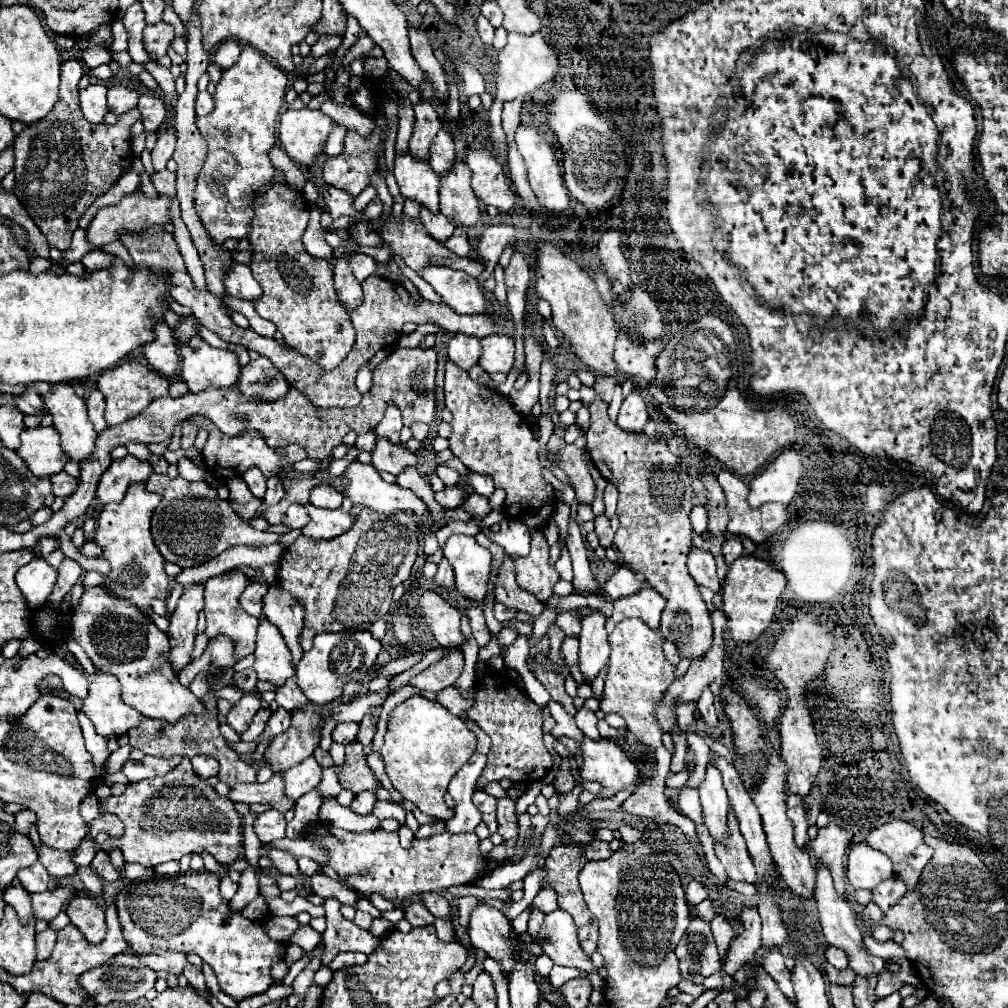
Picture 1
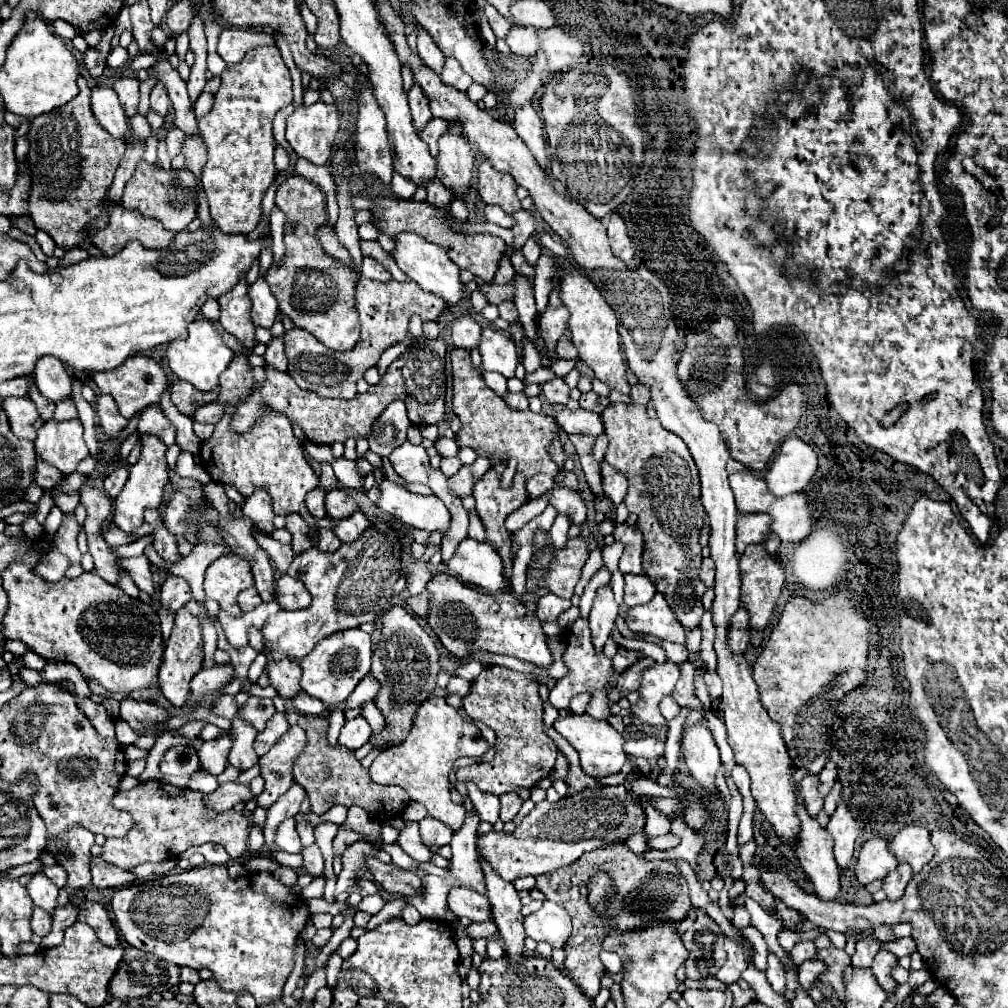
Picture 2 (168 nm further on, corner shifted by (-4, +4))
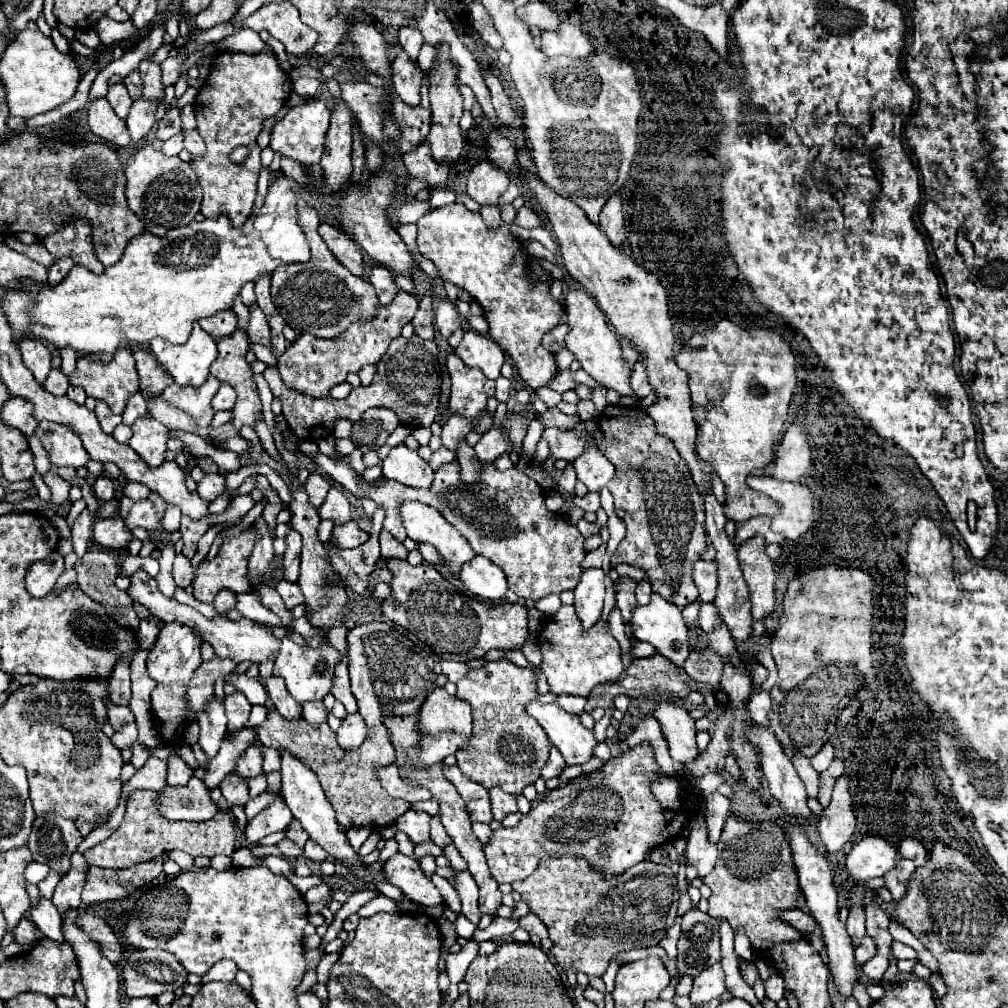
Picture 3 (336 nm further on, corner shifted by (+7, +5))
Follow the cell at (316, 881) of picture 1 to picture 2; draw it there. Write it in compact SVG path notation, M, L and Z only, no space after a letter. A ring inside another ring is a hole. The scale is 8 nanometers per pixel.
M311 844L309 848L303 848L303 868L311 874L311 876L319 876L323 874L323 856L317 844Z

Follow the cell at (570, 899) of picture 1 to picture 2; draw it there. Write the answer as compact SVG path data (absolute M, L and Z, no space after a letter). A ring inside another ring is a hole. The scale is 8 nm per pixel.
M611 844L607 848L597 848L595 852L583 854L573 864L567 864L555 872L541 874L535 878L537 888L547 896L547 900L563 906L573 922L573 934L565 946L565 970L573 976L575 984L583 990L587 998L595 998L601 988L601 978L605 966L599 960L603 938L615 926L619 930L631 930L641 926L651 926L655 922L681 922L687 918L691 906L687 880L681 870L671 860L645 860L629 850L627 844ZM597 872L607 872L613 880L613 896L609 898L605 916L599 916L587 902L591 878Z

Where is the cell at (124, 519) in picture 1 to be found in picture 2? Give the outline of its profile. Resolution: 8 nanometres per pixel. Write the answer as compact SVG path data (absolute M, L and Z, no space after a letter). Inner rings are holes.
M151 434L141 436L141 456L139 456L137 464L129 468L129 478L125 482L125 488L115 500L113 522L117 528L131 532L145 522L143 520L145 508L159 508L161 498L163 498L163 486L169 482L169 468L167 468L165 452L167 452L167 446L161 442L161 438L151 436Z

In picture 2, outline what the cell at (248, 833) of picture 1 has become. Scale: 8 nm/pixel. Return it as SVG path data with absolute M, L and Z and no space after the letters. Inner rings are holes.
M291 726L279 738L279 742L265 756L259 758L261 776L265 780L265 790L257 798L259 806L269 808L281 794L289 790L289 786L293 784L293 774L291 774L293 760L299 754L299 750L303 752L303 744L305 744L305 732L299 726Z

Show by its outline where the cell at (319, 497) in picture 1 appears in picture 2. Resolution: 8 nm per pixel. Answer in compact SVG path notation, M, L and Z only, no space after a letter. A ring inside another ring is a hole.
M329 490L327 492L327 514L333 520L341 520L341 518L349 518L351 514L355 514L357 502L351 498L351 494L347 490Z

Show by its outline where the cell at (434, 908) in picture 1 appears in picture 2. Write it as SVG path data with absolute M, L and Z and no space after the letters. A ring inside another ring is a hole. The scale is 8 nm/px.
M373 856L365 858L365 868L373 876L373 880L393 896L419 896L421 894L421 878L409 870L395 866L393 862L385 864Z

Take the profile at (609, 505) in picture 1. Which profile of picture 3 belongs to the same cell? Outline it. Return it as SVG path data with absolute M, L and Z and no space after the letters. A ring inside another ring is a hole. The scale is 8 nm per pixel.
M590 419L584 423L584 429L588 431L588 447L584 449L584 455L574 459L574 471L578 479L588 487L588 491L600 491L608 485L608 481L614 479L616 469L614 465L604 457L604 453L596 447L594 441L594 429L598 429L596 419Z

